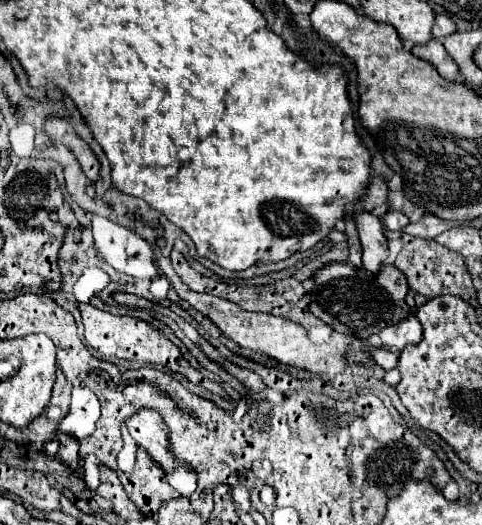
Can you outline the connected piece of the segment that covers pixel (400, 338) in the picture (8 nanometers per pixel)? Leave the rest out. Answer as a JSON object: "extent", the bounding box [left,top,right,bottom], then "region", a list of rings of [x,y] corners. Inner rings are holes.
{"extent":[379,313,423,349],"region":[[[409,313],[409,317],[405,321],[399,321],[397,325],[389,325],[379,333],[379,339],[383,345],[397,347],[397,349],[417,343],[417,341],[421,341],[421,337],[423,337],[423,327],[417,321],[415,313]]]}

